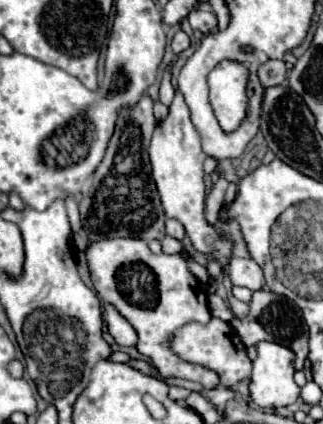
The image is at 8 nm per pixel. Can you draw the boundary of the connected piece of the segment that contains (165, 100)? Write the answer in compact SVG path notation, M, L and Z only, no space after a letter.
M168 64L163 69L163 77L159 88L159 100L166 106L170 106L175 96L176 90L173 89L171 80L171 65Z

